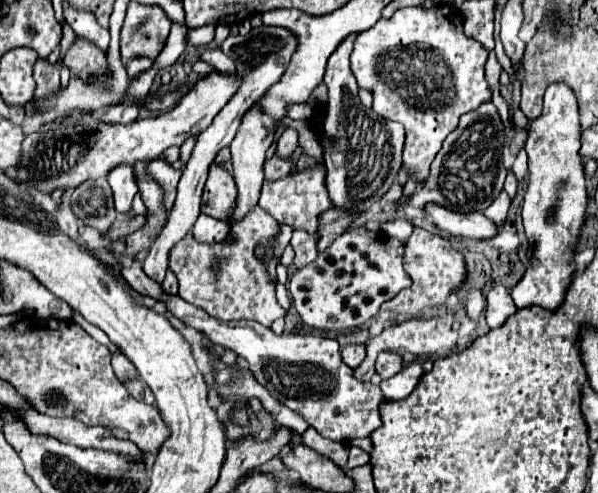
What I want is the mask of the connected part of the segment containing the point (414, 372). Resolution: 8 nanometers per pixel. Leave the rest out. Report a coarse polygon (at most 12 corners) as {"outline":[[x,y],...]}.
{"outline":[[420,361],[402,367],[380,383],[382,395],[406,399],[420,381]]}

